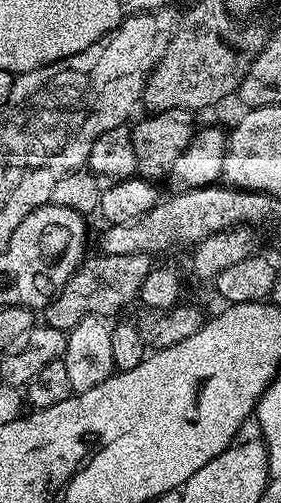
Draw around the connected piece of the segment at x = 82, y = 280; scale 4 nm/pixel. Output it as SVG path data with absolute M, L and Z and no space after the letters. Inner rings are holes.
M100 253L97 256L97 259L85 258L80 268L72 274L67 285L48 302L47 307L43 308L43 322L47 326L67 333L73 327L77 327L83 319L116 315L123 307L137 302L142 289L142 281L146 281L146 277L153 269L153 256L146 253L130 253L129 255Z

